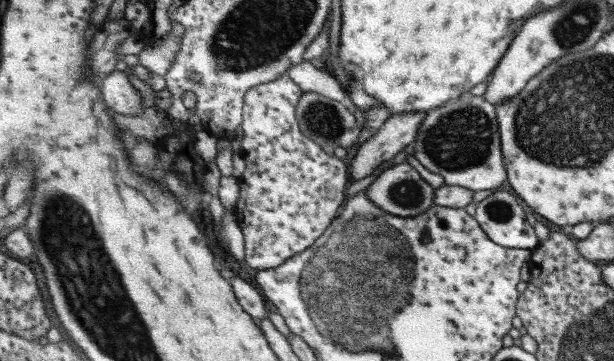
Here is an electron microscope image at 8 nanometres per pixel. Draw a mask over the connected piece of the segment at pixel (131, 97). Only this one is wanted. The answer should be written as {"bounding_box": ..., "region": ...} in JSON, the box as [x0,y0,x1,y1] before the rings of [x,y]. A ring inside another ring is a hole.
{"bounding_box":[101,67,145,116],"region":[[[123,67],[114,70],[101,83],[102,95],[104,101],[110,110],[116,111],[121,115],[140,116],[145,113],[142,107],[142,97],[138,91],[132,87],[128,72]]]}

